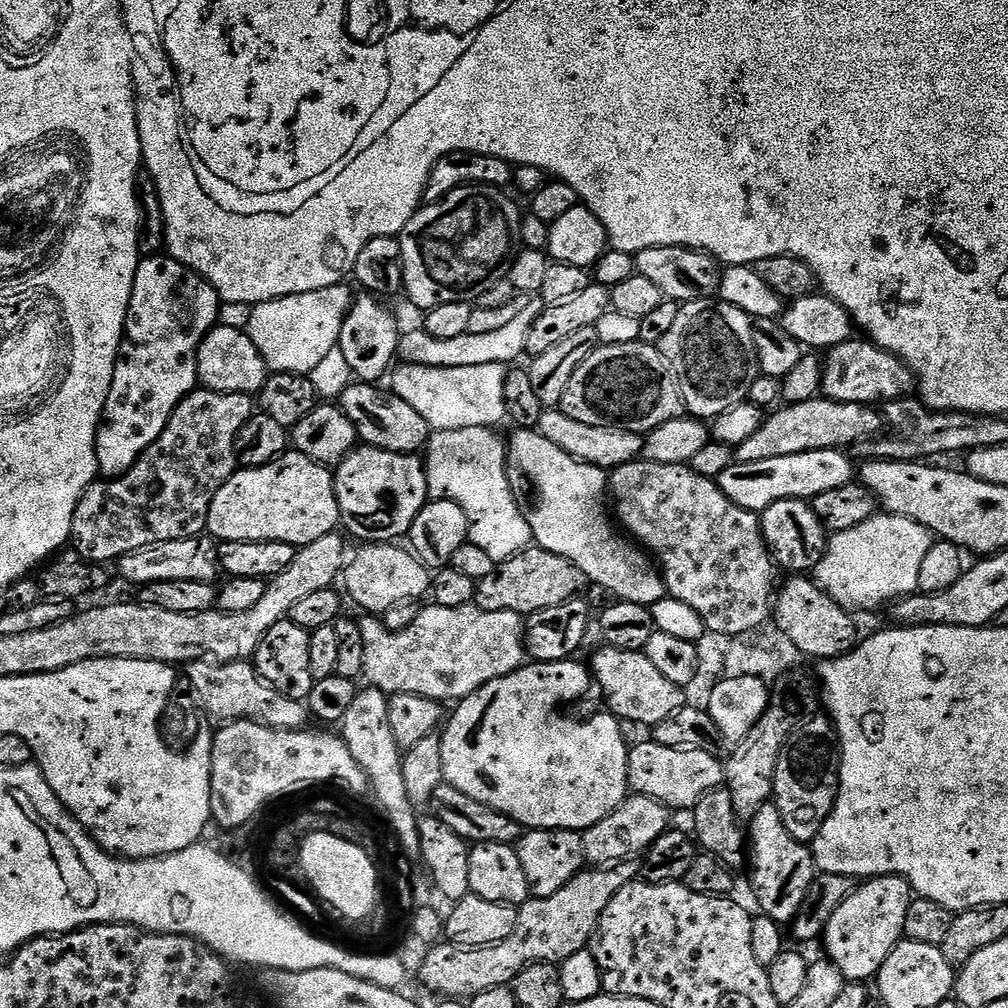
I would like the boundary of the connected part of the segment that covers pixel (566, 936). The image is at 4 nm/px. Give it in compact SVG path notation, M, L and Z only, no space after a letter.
M633 858L619 860L617 864L607 866L585 867L584 871L574 878L570 878L570 882L566 882L566 886L562 886L562 890L558 890L558 894L550 894L550 898L542 898L541 900L529 898L526 903L519 905L516 932L510 934L510 938L497 944L481 948L467 948L461 944L441 942L429 947L425 951L428 953L425 954L424 961L420 964L421 982L430 991L437 992L437 997L467 1002L473 996L482 994L482 990L494 990L511 985L512 981L516 979L516 975L526 966L538 962L559 965L566 958L570 958L570 954L585 951L593 943L596 928L600 925L600 916L606 910L606 906L610 906L610 898L614 898L614 894L618 894L618 890L622 890L622 886L632 883L640 876L640 865L641 861Z

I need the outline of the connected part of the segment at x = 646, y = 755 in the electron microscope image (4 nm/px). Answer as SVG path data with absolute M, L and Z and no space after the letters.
M653 739L628 750L629 789L637 796L662 802L670 810L691 810L706 793L717 791L723 784L724 764L702 750L674 750Z

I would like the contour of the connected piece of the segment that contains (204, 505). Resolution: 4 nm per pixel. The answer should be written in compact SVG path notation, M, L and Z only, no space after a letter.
M197 390L191 392L186 398L182 398L182 402L174 410L174 414L170 414L170 422L166 426L166 430L162 430L160 437L138 457L130 470L126 470L120 476L97 479L82 494L82 498L72 515L70 544L71 547L76 547L75 555L85 562L107 565L109 563L108 560L112 560L112 562L119 561L120 557L130 554L134 550L142 550L142 546L150 546L154 542L174 542L182 538L194 538L195 536L205 535L208 526L208 515L210 514L210 502L214 502L214 494L218 494L218 490L222 490L225 482L238 470L236 455L234 454L236 435L242 426L246 426L246 422L253 414L253 397L246 394L222 394L221 392Z

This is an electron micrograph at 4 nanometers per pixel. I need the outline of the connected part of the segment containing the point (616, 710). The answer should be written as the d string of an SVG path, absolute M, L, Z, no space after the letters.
M600 646L592 656L590 672L595 683L596 680L600 683L600 688L608 699L607 711L620 720L646 722L654 726L662 722L662 718L670 718L670 714L685 707L685 693L678 686L674 686L674 682L668 681L666 674L655 668L652 656L647 651L631 652Z

